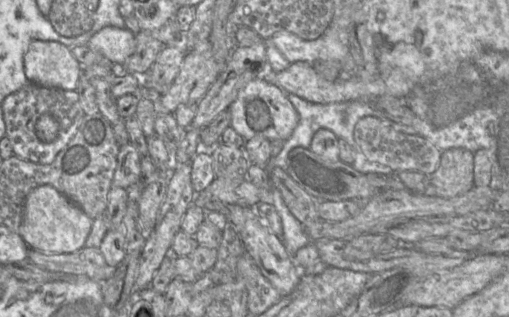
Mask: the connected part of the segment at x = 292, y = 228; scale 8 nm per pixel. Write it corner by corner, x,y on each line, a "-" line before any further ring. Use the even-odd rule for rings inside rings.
273,189
273,206
279,214
282,222
282,241
289,254
294,257
296,252
309,244
312,240
305,231
304,226
290,212
280,191

